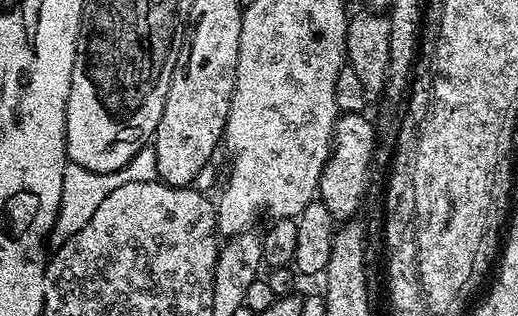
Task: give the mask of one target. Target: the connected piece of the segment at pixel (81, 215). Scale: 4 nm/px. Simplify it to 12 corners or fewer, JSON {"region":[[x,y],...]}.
{"region":[[152,146],[118,172],[72,162],[49,232],[56,246],[91,222],[103,198],[127,182],[158,179]]}

